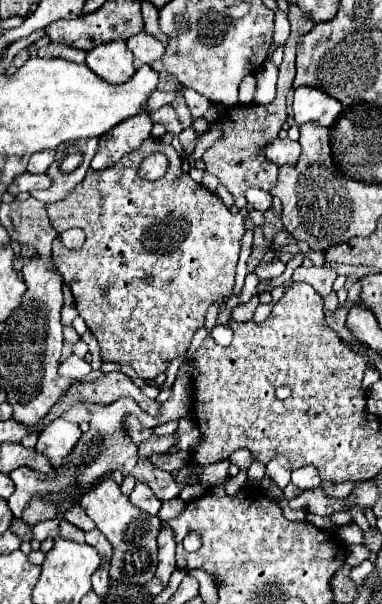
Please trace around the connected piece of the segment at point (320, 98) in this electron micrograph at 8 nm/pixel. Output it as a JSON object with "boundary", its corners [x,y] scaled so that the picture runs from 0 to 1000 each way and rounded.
{"boundary":[[[783,142],[772,146],[772,166],[767,166],[767,195],[772,209],[757,212],[757,228],[783,232],[783,209],[814,199],[840,202],[846,209],[872,209],[877,195],[898,185],[898,172],[861,159],[856,152],[814,142]]]}

